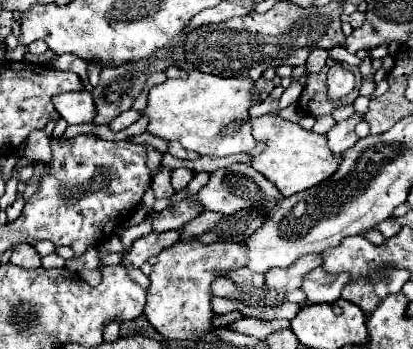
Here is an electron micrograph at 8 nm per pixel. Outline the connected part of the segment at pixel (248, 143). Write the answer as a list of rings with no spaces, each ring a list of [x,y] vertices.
[[[189,71],[187,79],[167,79],[149,91],[149,103],[143,111],[149,115],[149,127],[153,135],[165,141],[179,141],[187,151],[199,155],[227,157],[233,153],[249,153],[255,147],[249,125],[241,125],[241,137],[223,135],[223,127],[229,123],[245,123],[249,119],[249,107],[261,103],[255,81],[247,77],[219,77],[201,71]]]

